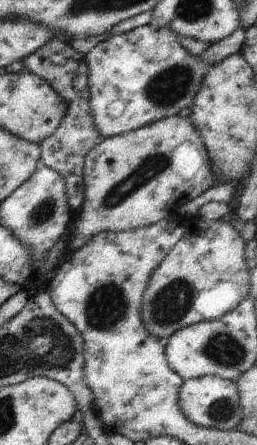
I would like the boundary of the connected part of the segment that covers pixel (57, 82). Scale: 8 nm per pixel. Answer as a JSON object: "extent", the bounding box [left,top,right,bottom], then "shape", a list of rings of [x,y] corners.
{"extent":[22,38,102,211],"shape":[[[53,38],[43,48],[22,61],[25,64],[24,70],[47,80],[66,103],[67,111],[58,130],[40,143],[40,164],[63,176],[70,208],[73,211],[79,210],[83,204],[83,192],[85,192],[83,181],[85,156],[102,140],[101,134],[97,132],[93,124],[92,111],[89,110],[89,100],[92,100],[92,95],[89,94],[89,86],[87,86],[89,70],[85,55],[72,48],[69,42]]]}

